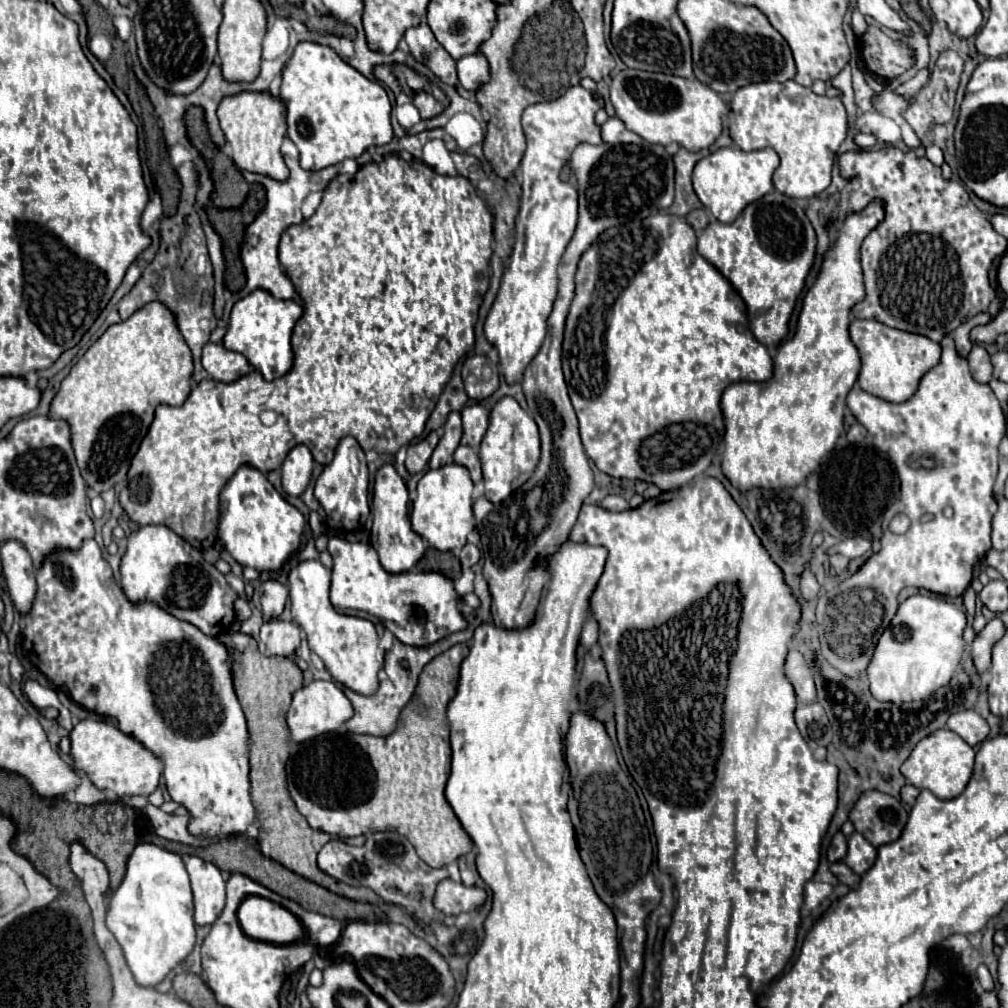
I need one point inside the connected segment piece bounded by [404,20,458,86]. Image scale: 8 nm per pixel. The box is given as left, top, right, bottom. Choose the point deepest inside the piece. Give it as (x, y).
(423, 46)

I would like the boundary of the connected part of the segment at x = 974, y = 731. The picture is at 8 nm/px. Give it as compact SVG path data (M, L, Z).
M964 710L964 712L950 714L946 726L952 732L956 732L960 738L964 738L970 746L976 746L976 744L984 742L988 732L990 732L986 720L980 718L974 710Z

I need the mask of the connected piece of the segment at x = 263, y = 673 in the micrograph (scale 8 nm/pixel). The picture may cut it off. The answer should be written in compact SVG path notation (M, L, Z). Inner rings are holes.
M250 638L248 646L242 652L236 652L236 660L232 662L232 680L234 690L248 720L250 732L250 794L258 820L258 848L264 856L280 862L288 870L324 886L326 890L366 904L376 904L378 894L370 888L354 888L344 882L338 882L324 874L316 864L316 854L320 848L332 838L330 834L312 830L306 818L296 810L294 800L288 794L286 786L286 760L288 760L288 742L290 730L286 726L286 708L292 702L296 690L302 688L302 670L290 660L284 658L284 664L276 658L268 658L260 654L256 640Z

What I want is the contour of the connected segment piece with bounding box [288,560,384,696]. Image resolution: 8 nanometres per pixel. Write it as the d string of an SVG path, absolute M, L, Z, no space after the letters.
M318 560L300 562L288 576L290 608L296 624L306 632L306 640L312 652L316 652L332 678L346 688L370 696L378 690L378 672L384 666L384 650L378 648L378 634L372 622L356 616L338 614L328 598L330 570Z

